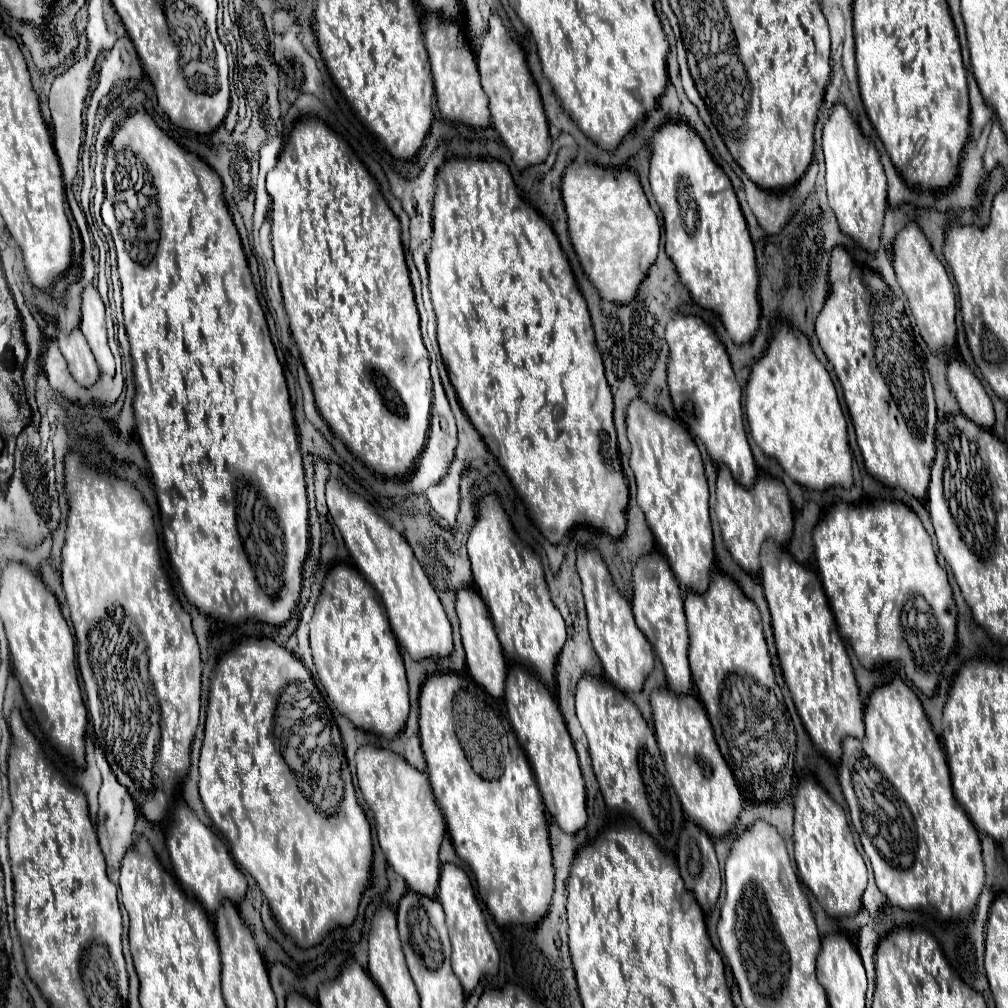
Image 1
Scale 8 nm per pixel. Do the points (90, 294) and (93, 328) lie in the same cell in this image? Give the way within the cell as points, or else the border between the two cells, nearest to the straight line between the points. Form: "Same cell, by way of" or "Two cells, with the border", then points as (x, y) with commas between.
Same cell, by way of (90, 311)

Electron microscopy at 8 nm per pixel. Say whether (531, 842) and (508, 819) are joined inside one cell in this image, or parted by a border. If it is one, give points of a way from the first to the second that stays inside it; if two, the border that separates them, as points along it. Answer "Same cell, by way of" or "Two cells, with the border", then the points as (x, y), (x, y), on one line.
Same cell, by way of (523, 828)

